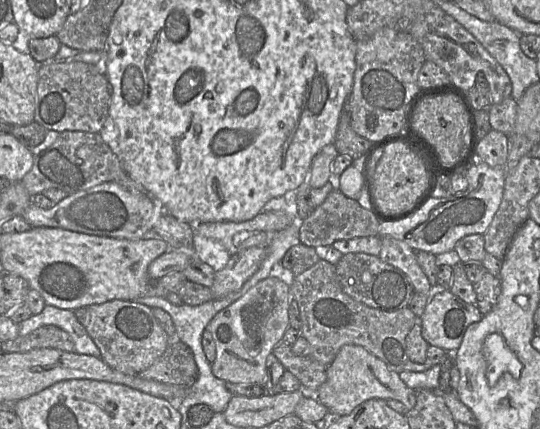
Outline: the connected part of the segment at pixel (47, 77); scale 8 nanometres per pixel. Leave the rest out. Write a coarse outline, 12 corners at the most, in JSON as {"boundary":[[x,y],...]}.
{"boundary":[[77,60],[40,63],[34,121],[99,133],[110,85]]}

